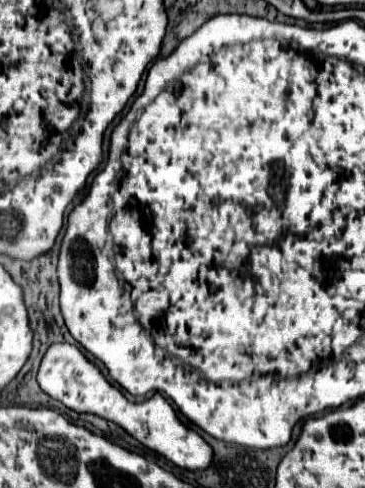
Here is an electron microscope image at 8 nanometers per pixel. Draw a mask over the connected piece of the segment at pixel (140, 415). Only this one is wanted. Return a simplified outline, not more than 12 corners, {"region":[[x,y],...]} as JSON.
{"region":[[73,344],[49,346],[37,382],[115,422],[189,472],[211,446],[161,394],[129,402]]}

